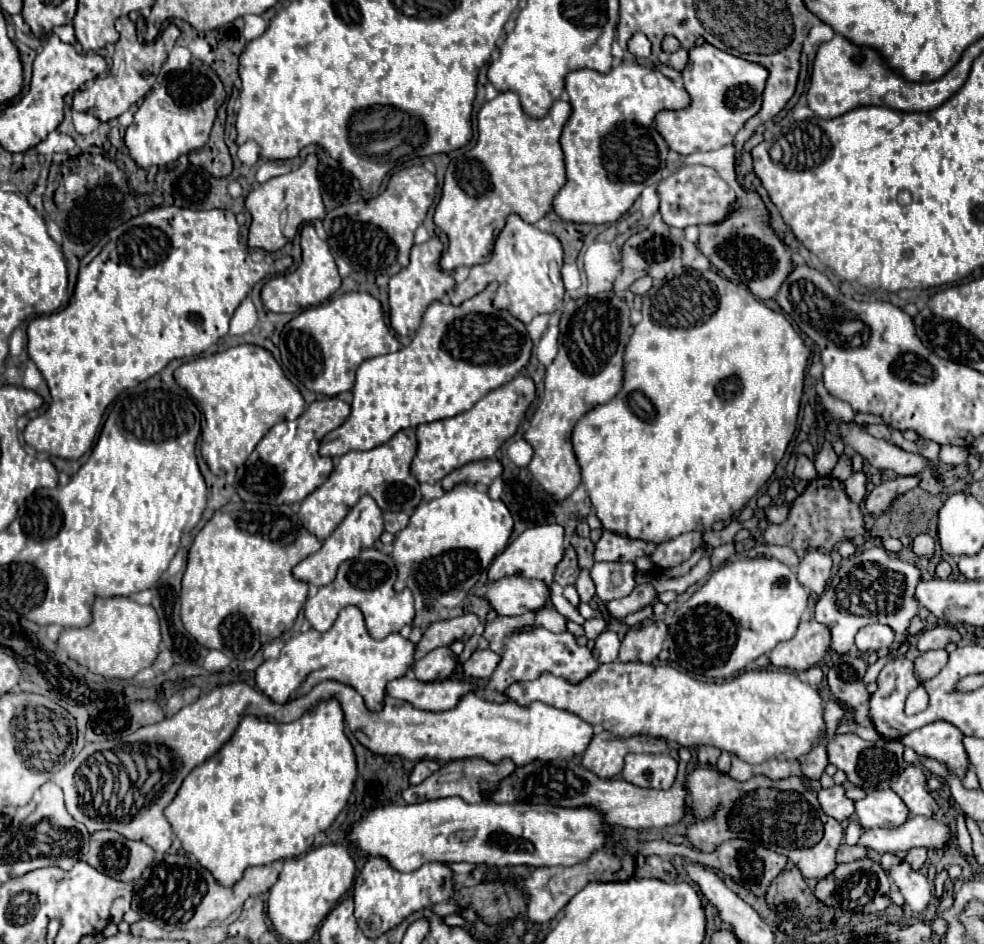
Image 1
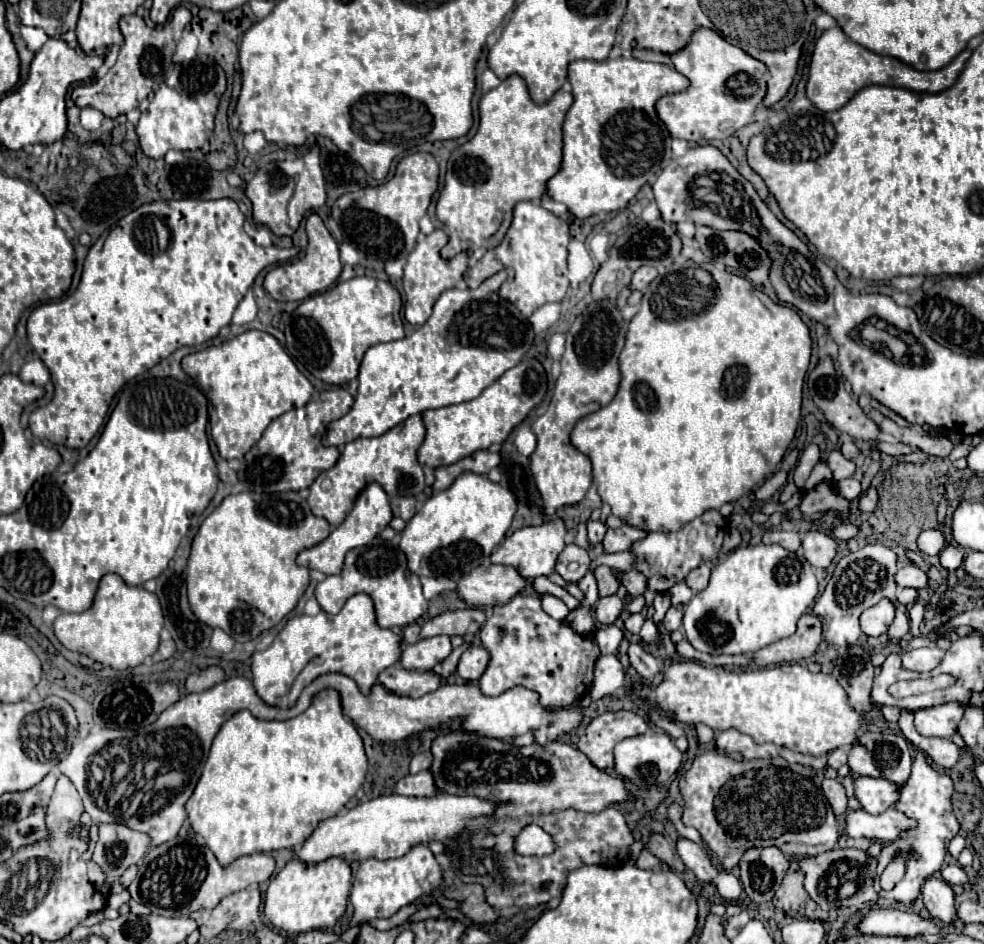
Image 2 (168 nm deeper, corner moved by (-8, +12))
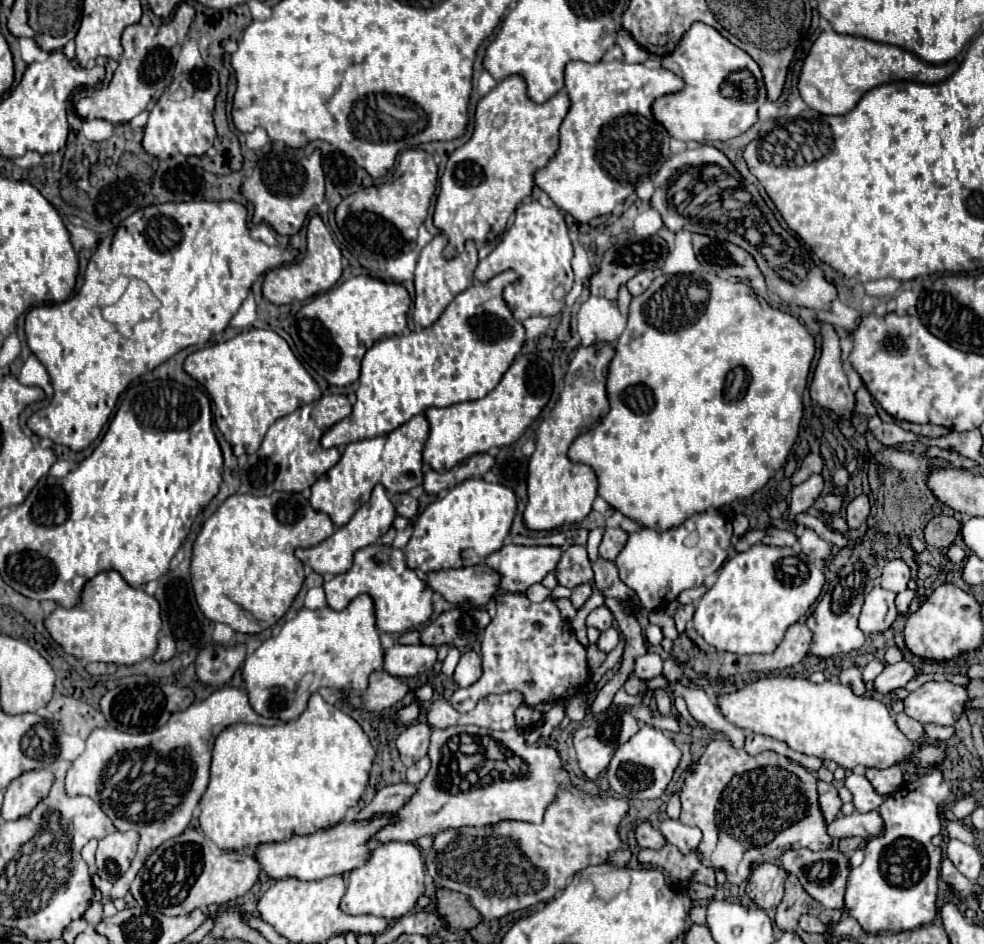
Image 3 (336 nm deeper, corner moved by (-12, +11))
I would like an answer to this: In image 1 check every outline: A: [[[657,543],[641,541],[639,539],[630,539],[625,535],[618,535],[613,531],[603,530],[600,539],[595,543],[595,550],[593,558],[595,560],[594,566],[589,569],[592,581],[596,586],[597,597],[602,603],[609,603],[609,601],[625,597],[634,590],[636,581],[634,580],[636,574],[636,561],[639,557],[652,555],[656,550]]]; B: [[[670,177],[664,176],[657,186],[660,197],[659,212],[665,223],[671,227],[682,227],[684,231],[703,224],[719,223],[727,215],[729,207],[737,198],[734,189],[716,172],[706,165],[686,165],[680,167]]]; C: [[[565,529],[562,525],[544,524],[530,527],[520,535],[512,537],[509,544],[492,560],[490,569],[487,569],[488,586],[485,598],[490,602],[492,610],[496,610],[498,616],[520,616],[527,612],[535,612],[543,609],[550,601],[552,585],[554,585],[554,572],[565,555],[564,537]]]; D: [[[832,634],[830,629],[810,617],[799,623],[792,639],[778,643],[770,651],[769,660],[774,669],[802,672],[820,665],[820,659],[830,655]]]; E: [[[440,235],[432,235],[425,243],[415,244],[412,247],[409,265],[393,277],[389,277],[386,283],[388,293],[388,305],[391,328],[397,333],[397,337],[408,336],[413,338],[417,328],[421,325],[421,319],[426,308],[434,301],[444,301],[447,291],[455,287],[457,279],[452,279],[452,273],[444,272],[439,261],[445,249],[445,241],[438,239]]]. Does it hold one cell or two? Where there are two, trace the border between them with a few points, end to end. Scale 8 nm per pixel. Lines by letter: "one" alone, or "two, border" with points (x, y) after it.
A: two, border (595, 562), (614, 561), (632, 562)
B: one
C: two, border (489, 582), (511, 574), (521, 573), (530, 578), (542, 579), (551, 585)
D: one
E: one

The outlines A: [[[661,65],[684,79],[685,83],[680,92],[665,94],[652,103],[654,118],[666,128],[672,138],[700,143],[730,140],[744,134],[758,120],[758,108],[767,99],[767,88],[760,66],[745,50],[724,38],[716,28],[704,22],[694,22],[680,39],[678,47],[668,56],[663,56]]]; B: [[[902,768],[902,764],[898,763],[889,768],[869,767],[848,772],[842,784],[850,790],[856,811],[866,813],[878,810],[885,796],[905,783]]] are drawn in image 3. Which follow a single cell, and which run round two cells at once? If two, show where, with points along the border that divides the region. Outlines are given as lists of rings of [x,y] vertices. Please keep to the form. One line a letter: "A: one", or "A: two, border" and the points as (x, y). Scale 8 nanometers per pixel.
A: one
B: two, border (860, 771), (871, 784), (884, 797)

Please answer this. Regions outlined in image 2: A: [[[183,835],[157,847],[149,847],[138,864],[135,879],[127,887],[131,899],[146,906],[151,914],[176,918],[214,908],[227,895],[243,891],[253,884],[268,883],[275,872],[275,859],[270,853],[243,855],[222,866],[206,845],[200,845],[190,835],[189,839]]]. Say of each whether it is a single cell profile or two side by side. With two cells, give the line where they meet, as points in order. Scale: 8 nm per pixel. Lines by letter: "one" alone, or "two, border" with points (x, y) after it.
A: one

